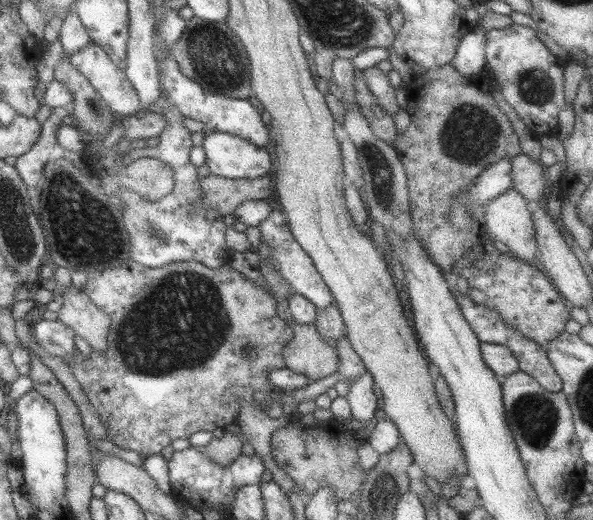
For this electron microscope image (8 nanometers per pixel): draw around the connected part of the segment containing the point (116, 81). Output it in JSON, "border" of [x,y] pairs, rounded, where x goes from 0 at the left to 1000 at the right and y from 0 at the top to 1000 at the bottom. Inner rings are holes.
{"border":[[[150,81],[145,90],[116,106],[115,113],[197,227],[224,221],[239,210],[234,187],[228,185],[209,140],[191,125],[170,90]]]}

